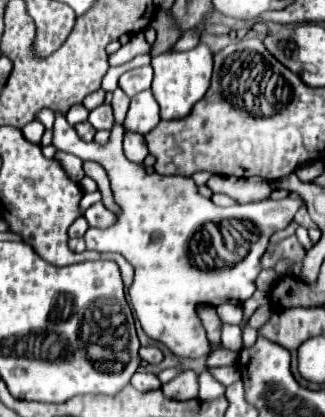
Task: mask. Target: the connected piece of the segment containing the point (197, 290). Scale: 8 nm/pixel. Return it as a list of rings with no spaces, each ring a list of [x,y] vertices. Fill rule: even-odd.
[[[62,114],[56,116],[52,146],[62,152],[74,154],[84,162],[98,162],[110,178],[116,204],[122,208],[122,214],[118,216],[114,226],[106,230],[88,228],[88,232],[84,234],[86,250],[118,252],[134,266],[136,276],[132,286],[128,288],[130,304],[136,312],[146,312],[140,324],[152,340],[162,342],[170,348],[172,354],[180,358],[208,356],[212,348],[206,338],[206,330],[202,328],[202,322],[196,316],[196,306],[218,306],[226,302],[244,304],[256,290],[256,278],[262,270],[260,258],[268,248],[270,236],[278,230],[284,230],[294,220],[294,214],[298,212],[302,202],[294,198],[284,198],[264,200],[246,206],[218,208],[212,204],[212,200],[204,198],[198,192],[198,186],[192,178],[160,176],[156,172],[148,174],[144,166],[132,164],[122,152],[122,136],[122,126],[114,124],[110,140],[106,144],[86,144],[78,138],[78,134],[70,128]],[[224,218],[252,220],[252,224],[260,230],[258,242],[252,244],[250,252],[240,262],[214,270],[202,270],[202,266],[198,266],[198,260],[194,260],[196,254],[190,248],[190,240],[206,222],[222,222]]]

